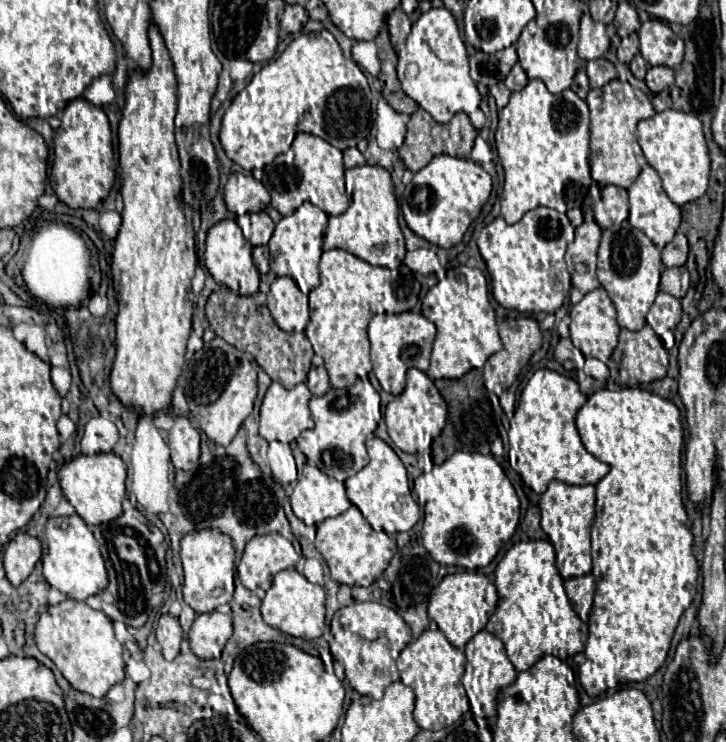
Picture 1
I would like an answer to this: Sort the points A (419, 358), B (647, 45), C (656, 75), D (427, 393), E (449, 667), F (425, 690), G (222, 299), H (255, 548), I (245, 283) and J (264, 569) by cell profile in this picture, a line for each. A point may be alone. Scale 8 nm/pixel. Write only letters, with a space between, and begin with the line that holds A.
A
B
C
D
E F
G
H J
I

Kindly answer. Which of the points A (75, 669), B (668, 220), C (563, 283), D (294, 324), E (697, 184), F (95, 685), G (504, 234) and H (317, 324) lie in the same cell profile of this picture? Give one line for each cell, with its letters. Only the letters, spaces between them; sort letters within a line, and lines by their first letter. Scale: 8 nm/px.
A F
B
C G
D
E
H

